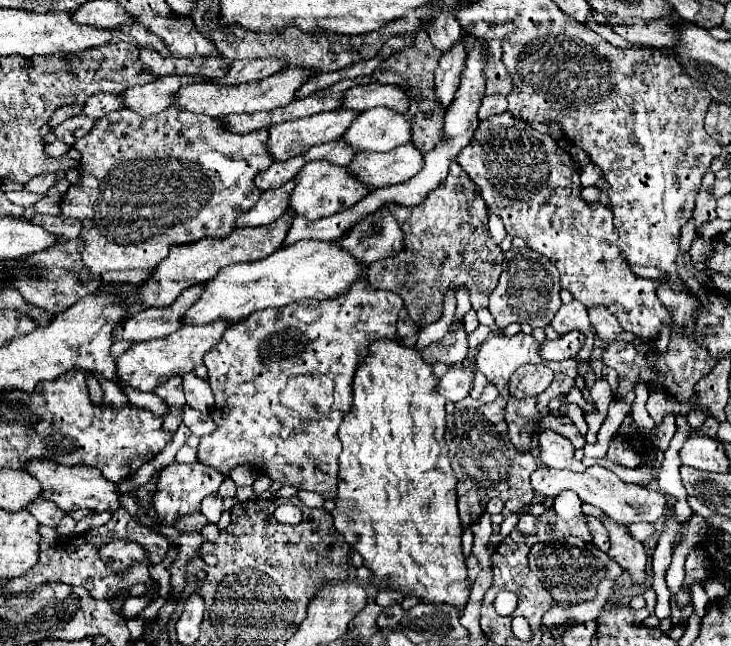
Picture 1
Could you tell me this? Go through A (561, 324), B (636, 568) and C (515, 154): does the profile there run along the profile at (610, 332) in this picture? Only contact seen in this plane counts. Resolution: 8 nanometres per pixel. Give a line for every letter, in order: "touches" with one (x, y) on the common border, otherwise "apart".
A: touches (590, 322)
B: apart
C: touches (616, 318)

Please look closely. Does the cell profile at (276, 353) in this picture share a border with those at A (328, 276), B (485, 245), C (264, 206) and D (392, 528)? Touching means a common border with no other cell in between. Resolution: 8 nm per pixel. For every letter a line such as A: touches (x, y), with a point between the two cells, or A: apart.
A: touches (299, 301)
B: touches (383, 289)
C: apart
D: touches (350, 409)

